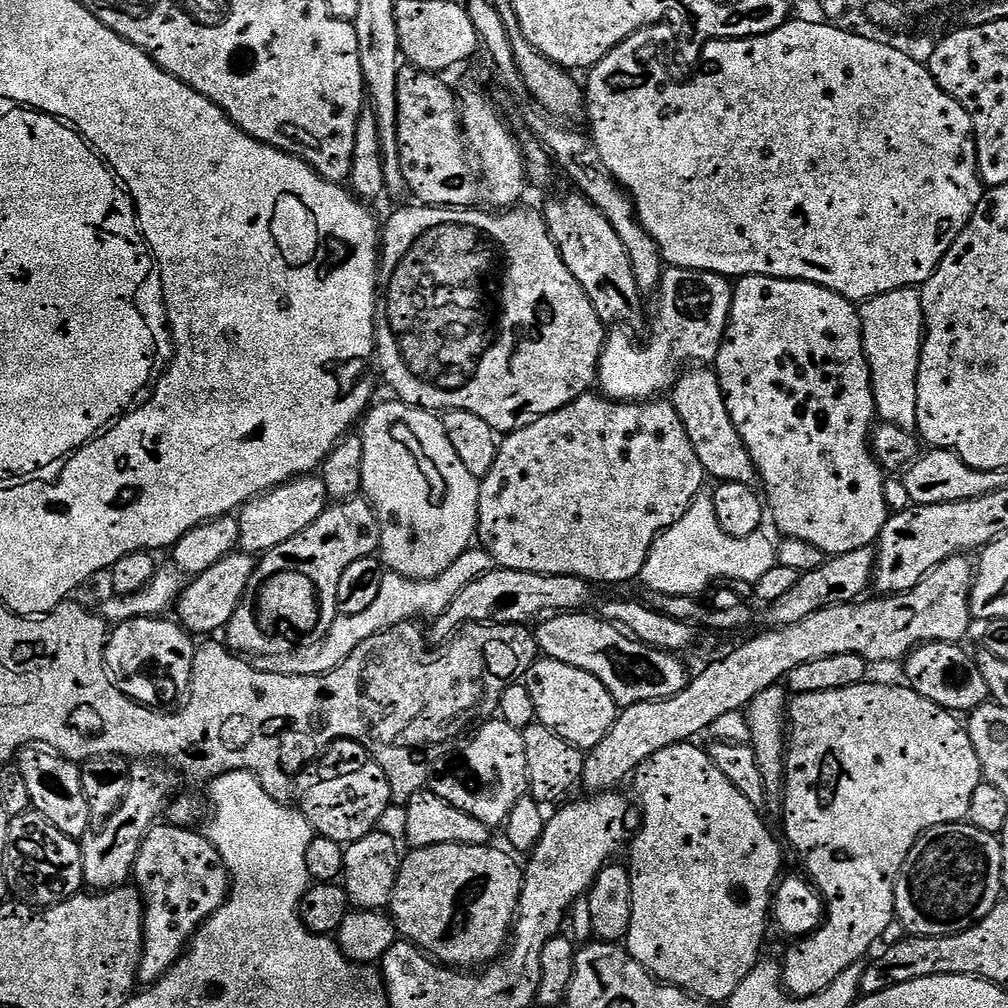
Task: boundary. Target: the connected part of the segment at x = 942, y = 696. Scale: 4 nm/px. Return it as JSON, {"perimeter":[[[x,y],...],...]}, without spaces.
{"perimeter":[[[946,642],[922,644],[913,648],[902,664],[904,676],[908,679],[905,680],[907,687],[953,714],[970,714],[989,703],[986,678],[982,678],[982,670],[978,670],[973,653],[963,652],[962,649],[960,644]]]}

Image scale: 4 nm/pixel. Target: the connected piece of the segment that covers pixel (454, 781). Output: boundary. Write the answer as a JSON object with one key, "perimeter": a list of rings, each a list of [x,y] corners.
{"perimeter":[[[493,718],[479,725],[475,735],[463,745],[459,756],[457,764],[441,767],[429,776],[427,787],[438,798],[450,802],[450,806],[470,814],[470,818],[478,818],[478,822],[489,826],[503,825],[510,810],[514,810],[517,802],[528,792],[523,731],[510,726],[505,720]]]}

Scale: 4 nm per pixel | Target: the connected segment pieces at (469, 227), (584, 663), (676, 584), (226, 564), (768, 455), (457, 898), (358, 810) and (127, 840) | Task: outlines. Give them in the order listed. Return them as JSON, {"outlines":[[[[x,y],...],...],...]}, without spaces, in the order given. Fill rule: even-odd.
{"outlines":[[[[415,206],[415,207],[416,207],[416,208],[400,208],[400,209],[398,209],[398,210],[397,210],[397,212],[396,212],[396,213],[394,213],[394,214],[393,214],[393,216],[392,216],[392,217],[390,217],[390,218],[389,218],[389,220],[388,220],[388,221],[386,221],[386,222],[385,222],[385,224],[384,224],[384,221],[383,221],[383,224],[382,224],[382,247],[381,247],[381,249],[380,249],[380,263],[379,263],[379,265],[378,265],[378,283],[377,283],[377,286],[376,286],[376,319],[375,319],[375,321],[376,321],[376,354],[375,354],[375,357],[374,357],[374,360],[375,360],[375,363],[376,363],[376,364],[377,364],[377,365],[378,365],[378,372],[379,372],[379,368],[380,368],[380,372],[381,372],[381,374],[382,374],[382,375],[384,375],[384,380],[385,380],[385,382],[386,382],[386,383],[388,383],[388,384],[389,384],[389,386],[390,386],[390,387],[392,387],[392,388],[393,388],[393,390],[394,390],[394,391],[396,391],[396,396],[395,396],[395,399],[396,399],[396,400],[397,400],[397,401],[400,401],[400,402],[403,402],[403,403],[406,403],[406,404],[408,404],[408,405],[410,405],[410,407],[411,407],[411,408],[426,408],[426,409],[428,409],[428,411],[430,411],[430,412],[434,412],[434,413],[437,413],[437,414],[443,414],[443,413],[446,413],[446,412],[453,412],[453,411],[454,411],[454,410],[466,410],[466,411],[467,411],[467,412],[469,412],[469,413],[470,413],[470,414],[478,414],[478,418],[482,418],[482,422],[486,422],[486,423],[487,423],[487,424],[489,424],[489,426],[491,426],[491,427],[492,427],[492,429],[493,429],[493,430],[495,430],[495,431],[496,431],[496,432],[497,432],[497,434],[507,434],[507,433],[510,433],[510,432],[517,432],[517,431],[518,431],[518,430],[519,430],[519,429],[520,429],[520,428],[525,428],[525,427],[526,427],[526,425],[528,425],[528,424],[532,424],[532,423],[533,423],[533,422],[534,422],[534,421],[535,421],[535,420],[537,420],[537,419],[538,419],[538,418],[542,418],[542,417],[543,417],[543,416],[549,416],[549,415],[550,415],[550,414],[554,414],[554,413],[555,413],[555,412],[557,412],[557,411],[558,411],[558,410],[562,410],[562,409],[563,409],[563,408],[565,408],[565,407],[566,407],[566,405],[567,405],[567,404],[572,404],[572,403],[574,403],[574,401],[576,401],[576,399],[578,399],[578,398],[579,398],[579,396],[583,396],[583,395],[585,395],[585,393],[587,393],[587,392],[588,392],[588,391],[589,391],[589,389],[591,389],[591,388],[588,388],[588,387],[590,387],[590,386],[591,386],[591,384],[592,384],[592,387],[593,387],[593,385],[595,385],[595,384],[596,384],[596,383],[597,383],[597,380],[598,380],[598,369],[599,369],[599,367],[600,367],[600,355],[601,355],[601,354],[602,354],[602,350],[603,350],[603,349],[604,349],[604,341],[605,341],[605,339],[606,339],[606,326],[605,326],[605,325],[604,325],[604,324],[603,324],[603,323],[602,323],[602,322],[601,322],[601,321],[600,321],[600,319],[599,319],[599,318],[598,318],[598,314],[597,314],[597,313],[596,313],[596,311],[595,311],[595,310],[594,310],[594,306],[593,306],[593,305],[592,305],[592,303],[591,303],[591,302],[590,302],[590,298],[589,298],[589,297],[588,297],[588,295],[587,295],[587,294],[586,294],[586,290],[582,290],[582,286],[581,286],[581,285],[580,285],[580,283],[579,283],[579,282],[578,282],[578,278],[574,278],[574,274],[570,274],[570,270],[569,270],[569,269],[568,269],[568,267],[567,267],[567,266],[566,266],[566,262],[562,262],[562,254],[561,254],[561,253],[560,253],[560,252],[559,252],[559,251],[558,251],[558,250],[557,250],[557,248],[556,248],[556,243],[555,243],[555,242],[553,242],[553,241],[552,241],[552,239],[551,239],[551,238],[550,238],[550,234],[549,234],[549,233],[548,233],[548,227],[547,227],[547,226],[546,226],[546,222],[545,222],[545,221],[544,221],[544,218],[543,218],[543,215],[541,215],[541,213],[540,213],[540,212],[539,212],[539,211],[536,211],[536,212],[516,212],[516,211],[520,211],[520,210],[508,210],[508,211],[505,211],[505,212],[504,212],[504,213],[503,213],[503,214],[496,214],[496,215],[500,215],[500,216],[491,216],[491,214],[490,214],[490,213],[488,213],[488,212],[472,212],[472,211],[476,211],[476,210],[465,210],[465,209],[463,209],[463,208],[449,208],[449,207],[446,207],[446,208],[438,208],[438,207],[435,207],[435,206]]],[[[591,611],[566,612],[552,614],[539,621],[540,629],[535,629],[536,647],[549,660],[566,662],[566,666],[578,666],[578,670],[586,670],[610,690],[610,694],[616,699],[617,705],[627,706],[641,704],[651,700],[665,700],[674,694],[681,692],[689,682],[689,673],[684,673],[684,664],[679,655],[671,652],[661,652],[659,648],[653,648],[642,640],[635,639],[625,634],[617,625],[609,624],[607,620],[601,620],[599,615]]],[[[700,491],[692,504],[674,522],[656,537],[652,549],[648,551],[646,566],[641,570],[639,579],[644,580],[648,592],[660,592],[664,596],[691,596],[703,590],[715,580],[741,579],[755,585],[762,574],[767,574],[777,565],[777,545],[771,538],[757,534],[746,538],[734,538],[718,526],[718,514],[714,514],[714,502],[707,491]]],[[[236,550],[204,573],[193,575],[183,585],[180,597],[174,605],[174,616],[180,627],[196,638],[208,638],[216,634],[219,628],[220,631],[227,629],[242,602],[244,591],[256,566],[257,561],[247,552]]],[[[742,276],[735,281],[732,289],[732,309],[728,315],[728,329],[724,341],[720,343],[720,353],[714,361],[714,371],[720,379],[720,385],[726,398],[726,410],[730,410],[730,418],[734,422],[734,430],[742,438],[746,450],[750,454],[753,466],[766,497],[766,508],[770,520],[776,523],[780,536],[800,539],[816,546],[828,558],[850,554],[850,550],[872,548],[879,541],[882,530],[886,526],[890,509],[884,493],[886,473],[878,466],[872,456],[870,437],[877,419],[872,375],[868,369],[868,359],[864,353],[864,335],[860,325],[860,314],[857,305],[845,296],[840,296],[829,288],[811,284],[805,280],[783,280],[773,276]]],[[[443,844],[413,848],[400,862],[400,873],[390,905],[396,931],[409,944],[416,945],[433,960],[453,970],[472,970],[491,964],[505,951],[516,923],[524,868],[511,851],[503,852],[492,847],[488,844]]],[[[336,740],[320,753],[315,762],[309,763],[294,780],[294,796],[300,799],[299,812],[310,822],[313,833],[330,838],[345,846],[366,838],[366,834],[377,831],[382,810],[392,803],[390,782],[378,766],[376,759],[361,744],[353,740]]],[[[136,762],[131,765],[128,789],[114,814],[110,814],[95,830],[80,837],[82,850],[82,874],[85,885],[96,892],[106,892],[109,888],[118,888],[129,883],[132,867],[136,865],[138,850],[146,834],[155,828],[165,815],[173,799],[177,773],[171,772],[164,762]]]]}

